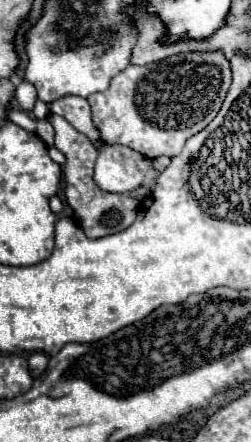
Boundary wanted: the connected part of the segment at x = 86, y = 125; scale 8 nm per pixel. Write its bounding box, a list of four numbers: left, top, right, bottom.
[49,97,103,149]

